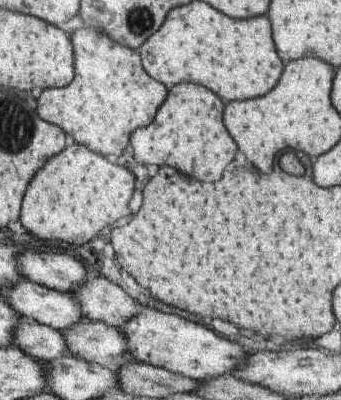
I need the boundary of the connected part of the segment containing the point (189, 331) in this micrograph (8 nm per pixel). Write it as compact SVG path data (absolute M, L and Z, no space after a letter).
M141 306L138 313L130 321L124 321L119 330L126 337L128 349L137 362L164 368L197 381L232 374L247 355L238 343L230 341L227 337L218 337L214 331L200 323L148 306Z

